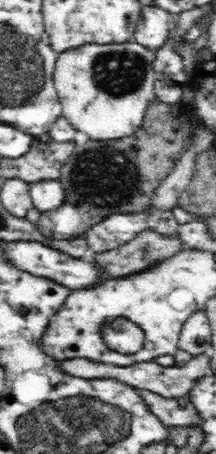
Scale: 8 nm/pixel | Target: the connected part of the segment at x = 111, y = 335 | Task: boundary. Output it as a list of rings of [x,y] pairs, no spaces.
[[[118,319],[103,330],[103,341],[112,350],[131,355],[144,344],[144,331],[130,320]]]

